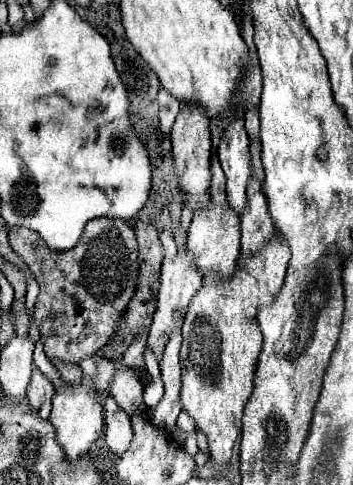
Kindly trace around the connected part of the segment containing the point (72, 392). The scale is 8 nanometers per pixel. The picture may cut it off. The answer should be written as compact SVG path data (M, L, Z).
M73 382L67 388L57 390L53 396L53 410L49 420L57 430L57 442L65 450L67 460L79 458L103 432L103 406L97 390L83 386L81 382Z

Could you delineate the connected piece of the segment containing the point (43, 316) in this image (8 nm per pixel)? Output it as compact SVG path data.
M91 220L77 246L67 252L49 252L39 234L29 228L9 228L9 244L39 284L35 322L45 336L47 358L51 362L79 364L103 348L137 286L139 264L133 228L123 220Z

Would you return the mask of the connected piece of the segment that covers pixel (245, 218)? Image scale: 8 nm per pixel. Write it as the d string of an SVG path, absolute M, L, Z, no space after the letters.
M251 176L249 180L249 186L247 186L247 206L241 214L241 256L249 256L253 254L255 250L259 250L259 246L275 232L275 226L273 226L273 220L271 220L271 214L267 210L267 200L265 200L265 194L261 192L261 182L259 178Z

